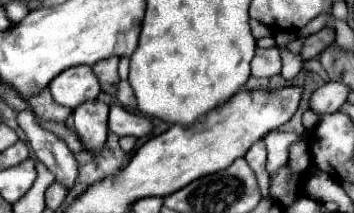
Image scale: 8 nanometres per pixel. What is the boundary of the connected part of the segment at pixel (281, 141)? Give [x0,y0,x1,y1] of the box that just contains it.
[264,130,300,174]

